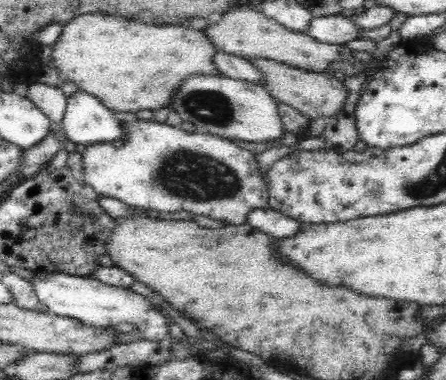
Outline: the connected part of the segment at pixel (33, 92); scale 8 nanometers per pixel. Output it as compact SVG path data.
M31 83L25 85L25 97L49 120L50 123L61 122L65 107L65 96L53 85Z

